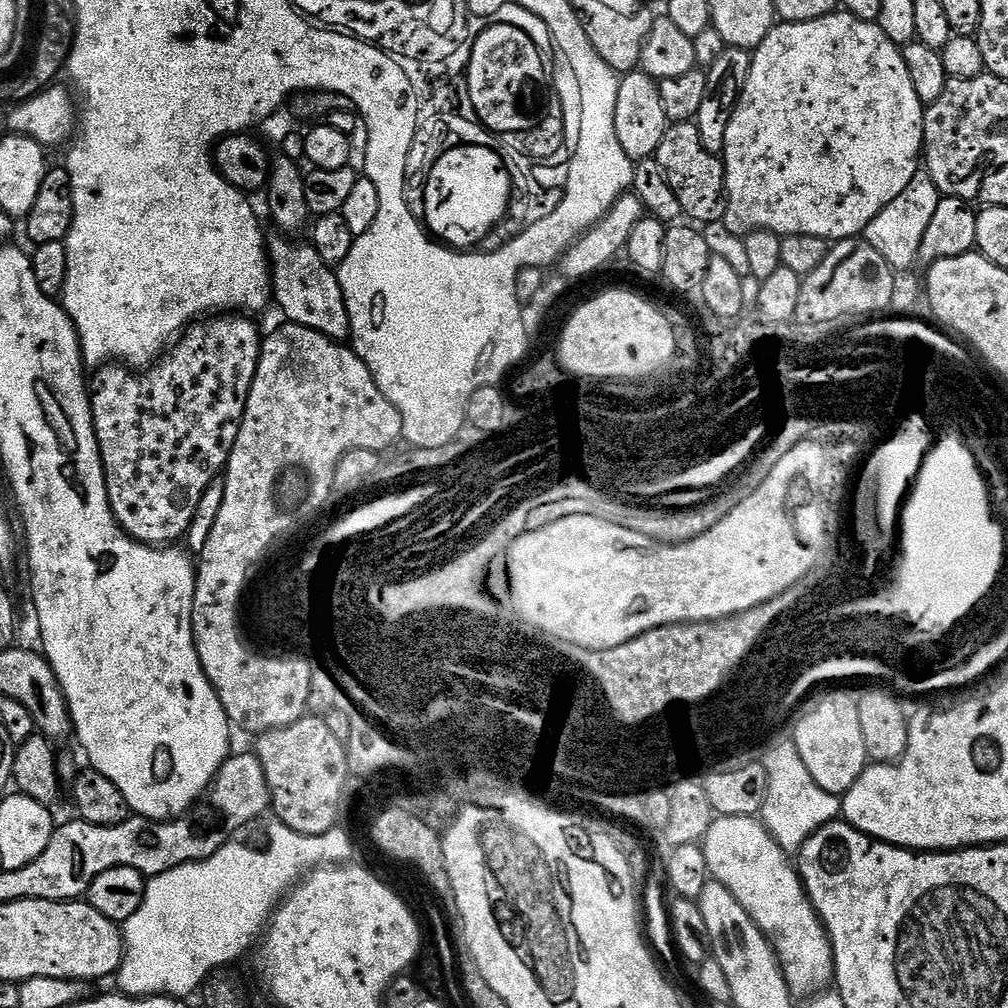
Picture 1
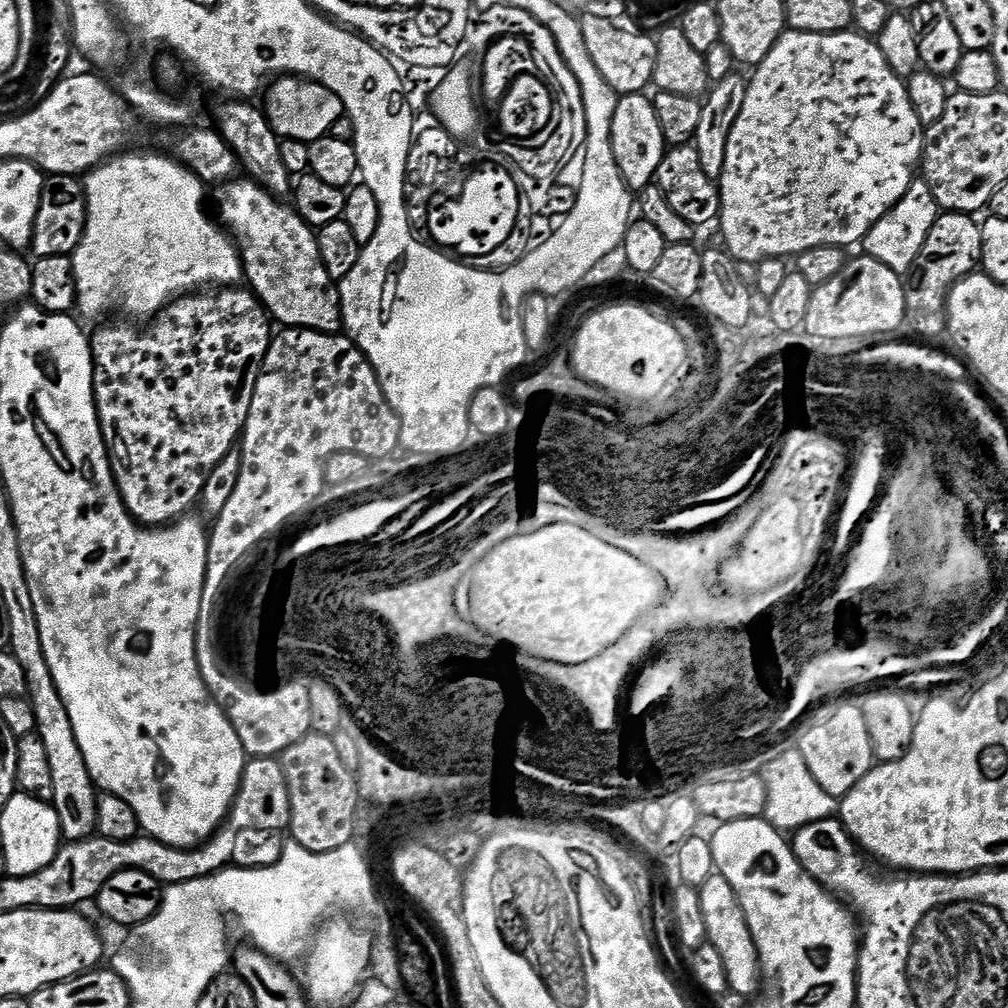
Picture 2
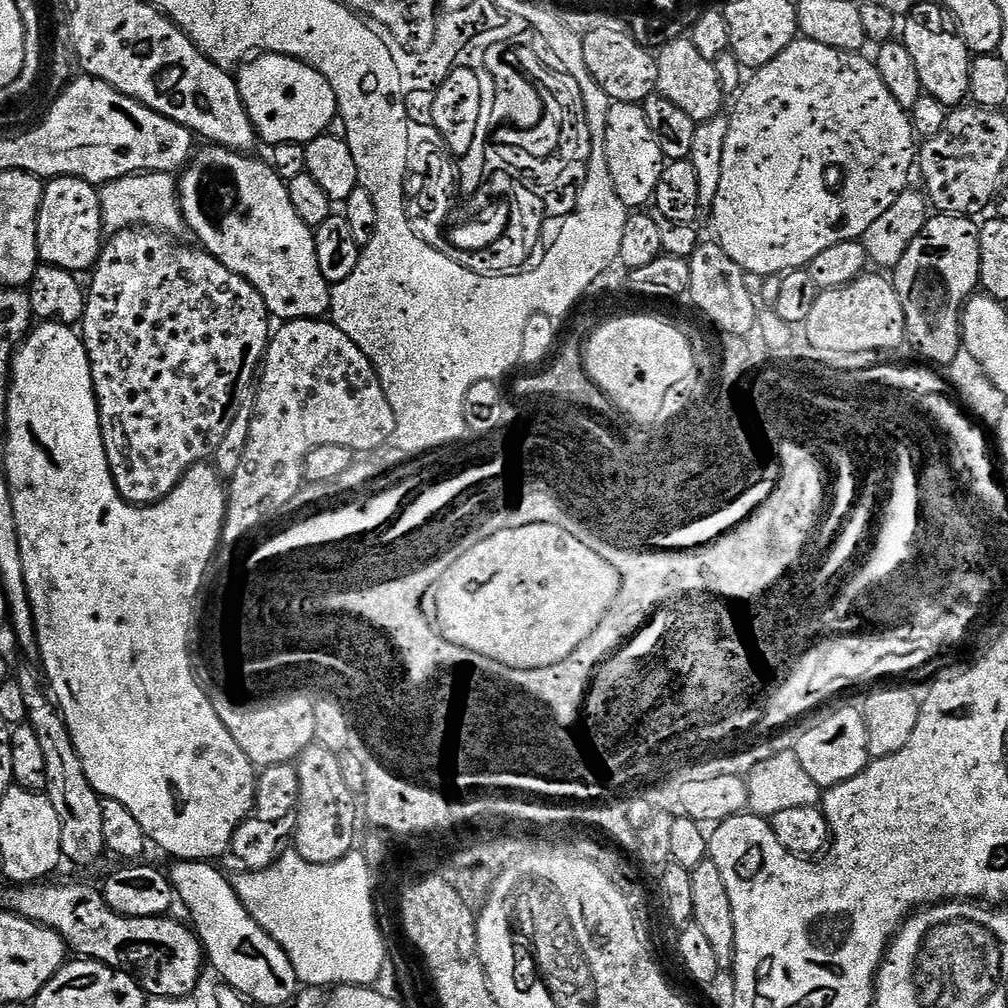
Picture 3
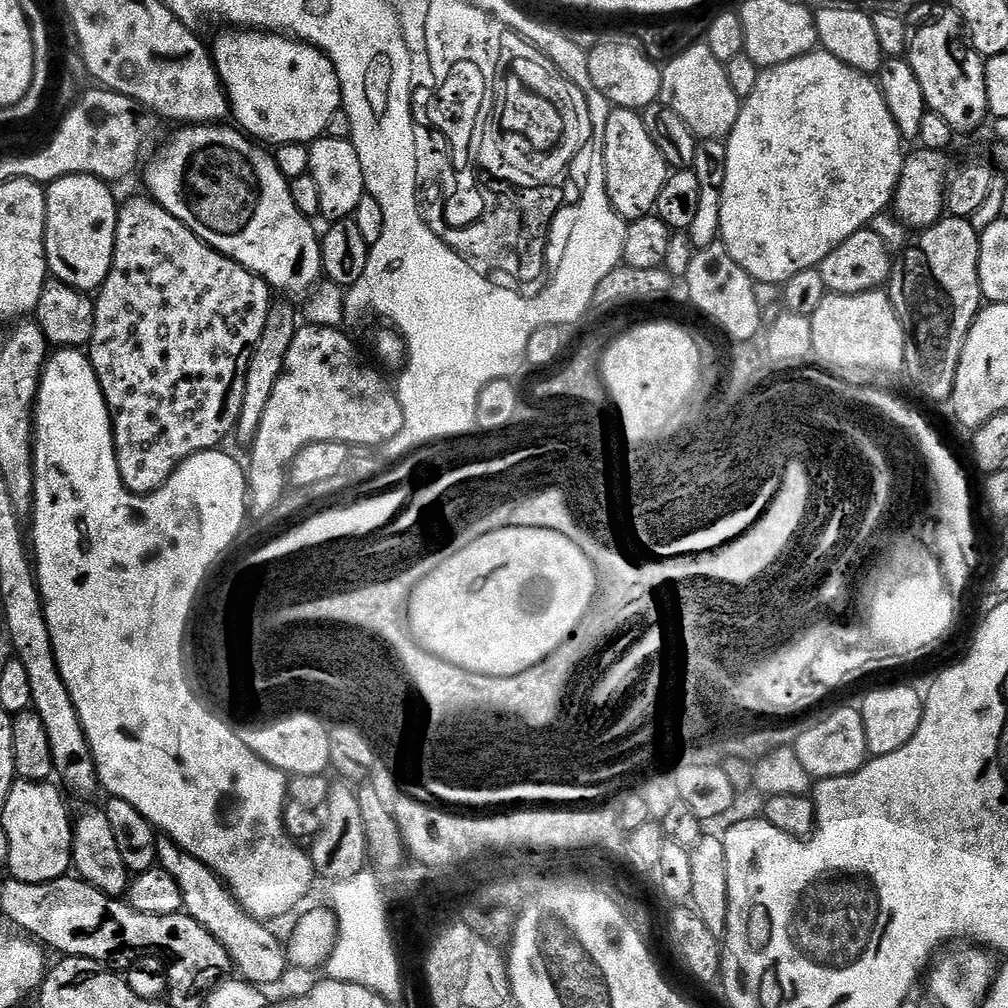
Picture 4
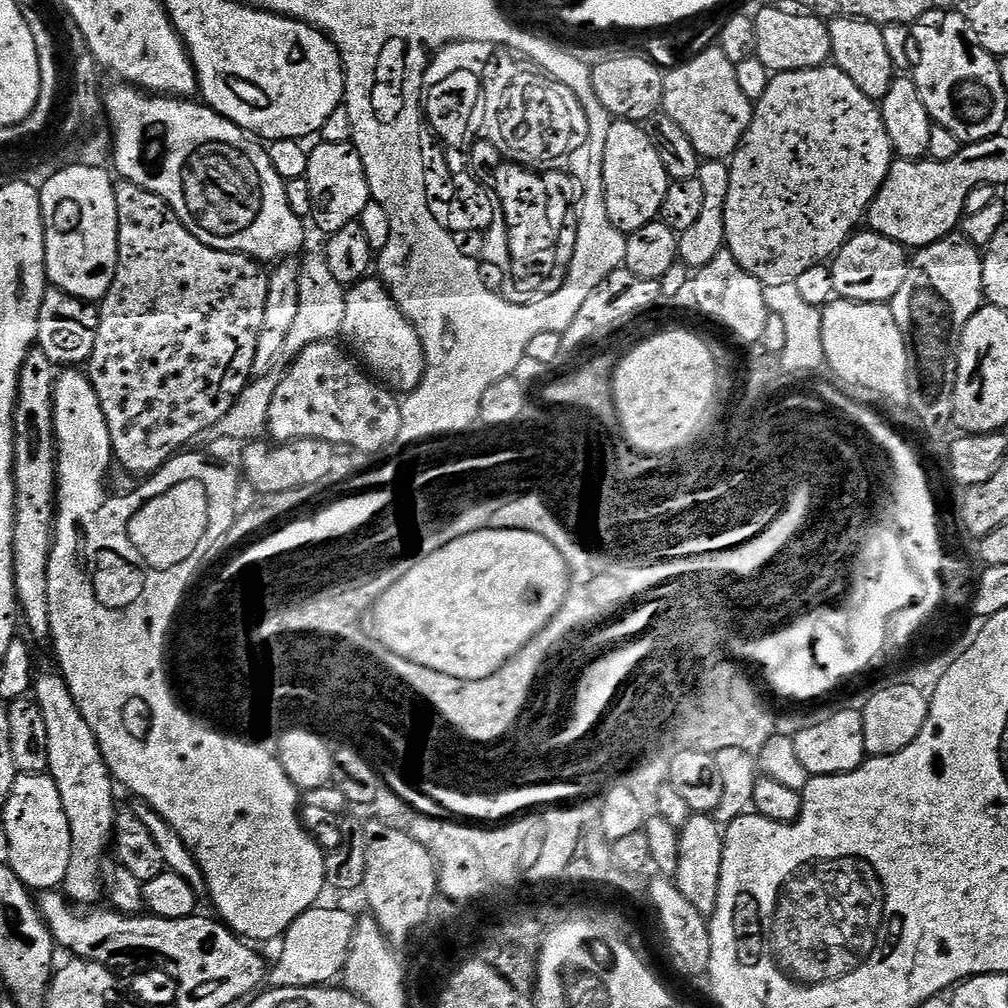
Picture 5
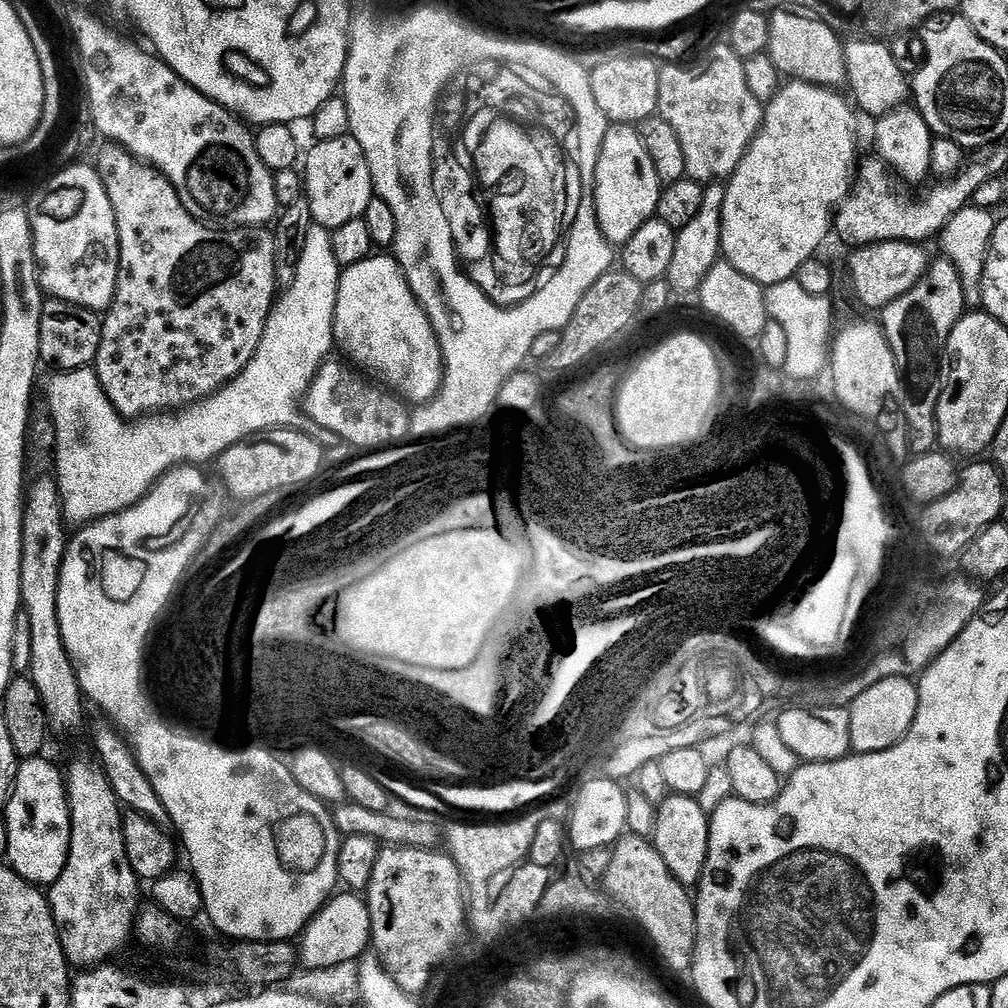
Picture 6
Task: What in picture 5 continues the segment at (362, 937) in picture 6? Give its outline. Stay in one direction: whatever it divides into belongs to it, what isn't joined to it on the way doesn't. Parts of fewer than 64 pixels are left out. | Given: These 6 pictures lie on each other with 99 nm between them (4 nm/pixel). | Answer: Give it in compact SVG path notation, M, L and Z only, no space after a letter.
M320 907L308 908L285 932L280 956L268 974L268 982L272 988L324 986L343 971L355 934L356 918L346 910Z

